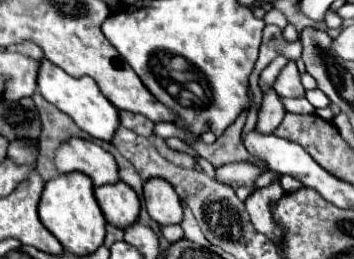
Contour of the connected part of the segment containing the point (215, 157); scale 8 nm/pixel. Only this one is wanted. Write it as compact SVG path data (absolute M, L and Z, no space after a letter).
M249 110L243 111L236 121L216 139L216 143L206 145L204 141L198 139L198 141L192 143L192 149L194 149L200 157L206 157L214 167L224 165L224 163L232 163L232 161L244 161L244 159L256 161L258 165L264 167L264 163L258 161L258 159L254 159L254 157L244 149L244 145L242 145L241 134L247 120L248 111Z

